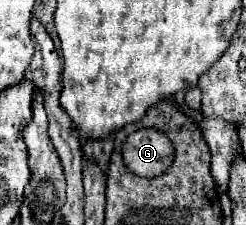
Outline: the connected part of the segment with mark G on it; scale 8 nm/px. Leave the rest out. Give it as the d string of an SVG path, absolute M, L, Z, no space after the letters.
M140 129L122 145L126 167L138 177L158 177L174 163L174 145L170 137L158 129Z

